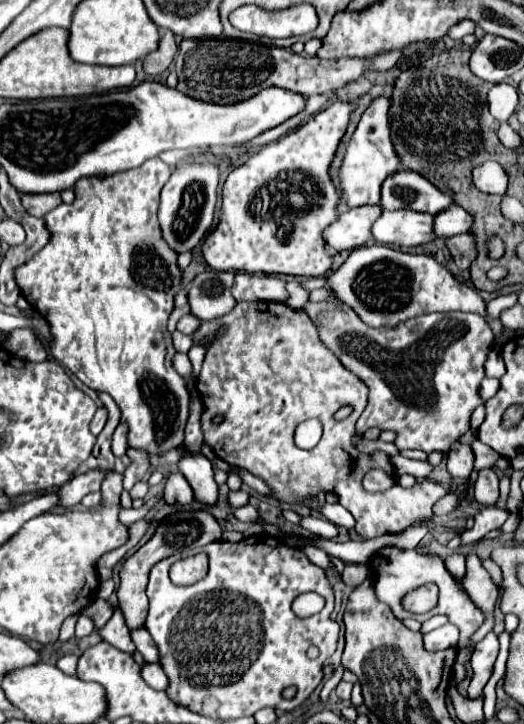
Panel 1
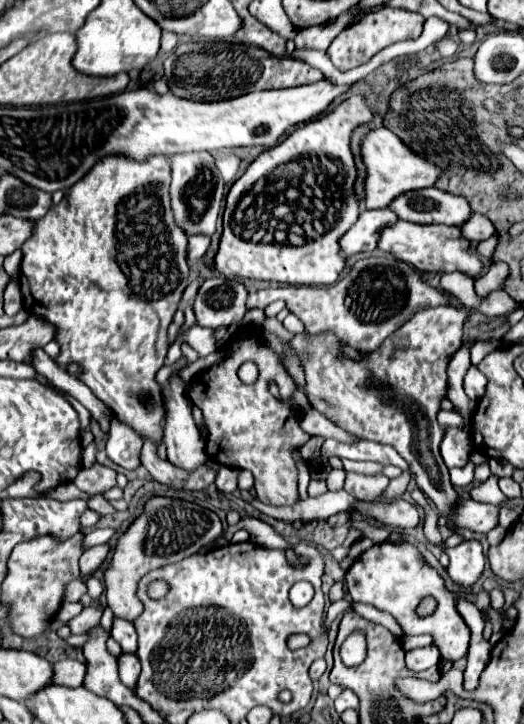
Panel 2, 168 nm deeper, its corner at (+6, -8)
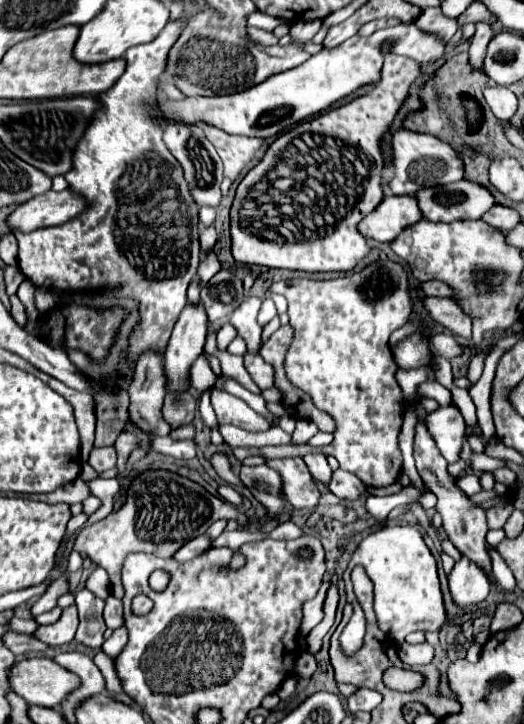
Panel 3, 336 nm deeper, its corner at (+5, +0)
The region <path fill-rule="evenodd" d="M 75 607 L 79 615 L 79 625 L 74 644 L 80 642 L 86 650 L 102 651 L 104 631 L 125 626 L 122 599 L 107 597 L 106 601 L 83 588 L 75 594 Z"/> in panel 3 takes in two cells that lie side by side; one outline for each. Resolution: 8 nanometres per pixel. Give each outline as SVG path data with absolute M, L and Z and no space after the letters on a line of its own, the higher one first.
M83 588L75 594L75 607L79 615L79 625L74 644L80 642L86 650L102 651L104 645L104 631L107 629L103 620L105 601L96 597L93 592Z
M111 595L107 597L105 608L103 608L103 620L106 627L112 630L125 626L122 599Z

